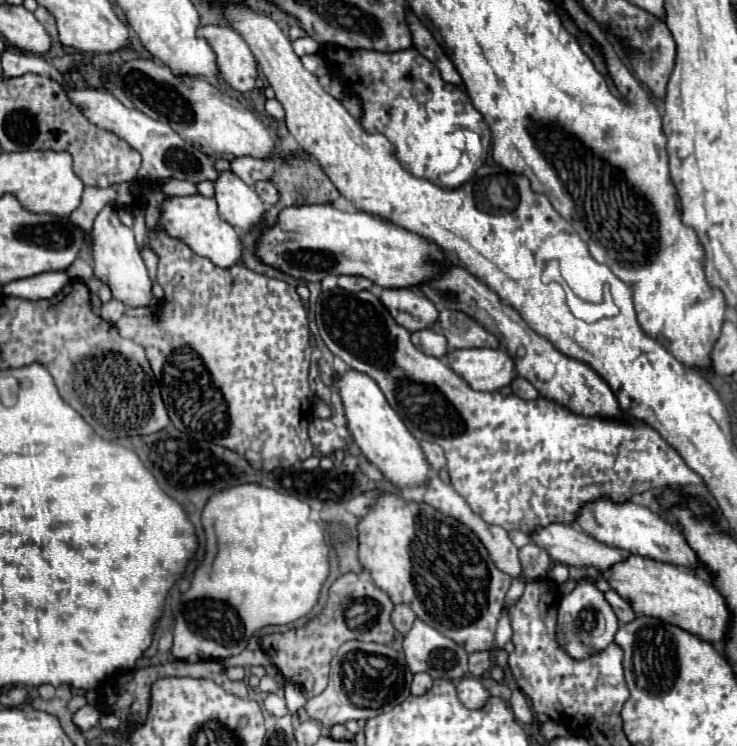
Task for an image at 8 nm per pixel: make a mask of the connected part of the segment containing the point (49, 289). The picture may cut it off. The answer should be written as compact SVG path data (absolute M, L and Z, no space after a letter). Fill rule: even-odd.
M63 270L43 272L37 276L9 282L3 286L3 292L7 296L17 296L17 298L25 298L25 300L39 300L39 298L55 296L67 282L69 282L69 276Z

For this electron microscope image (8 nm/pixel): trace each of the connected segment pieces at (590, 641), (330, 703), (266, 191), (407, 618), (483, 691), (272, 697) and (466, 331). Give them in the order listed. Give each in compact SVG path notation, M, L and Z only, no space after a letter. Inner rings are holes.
M579 580L577 588L563 596L561 602L559 602L559 610L557 610L557 634L555 634L555 640L559 644L561 650L565 650L573 660L585 660L585 658L591 658L599 652L603 652L611 642L613 642L613 636L619 628L619 622L611 610L611 606L607 604L607 600L603 598L603 594L597 590L597 586L589 580ZM575 632L579 636L579 640L585 644L585 646L579 646L577 652L569 652L567 650L567 638L575 640Z
M349 640L345 642L331 660L331 674L327 688L307 700L305 712L309 718L321 722L325 728L345 724L347 720L367 720L383 712L391 712L409 696L411 670L405 664L401 652L391 646Z
M259 180L259 182L255 182L255 192L259 194L259 198L261 198L267 206L273 206L273 204L279 200L279 192L277 192L277 188L275 188L271 182L267 182L267 180Z
M397 604L391 612L391 622L393 622L393 628L401 634L407 634L407 630L411 628L411 624L415 622L415 612L407 606L407 604Z
M465 676L457 682L457 698L461 700L463 706L471 708L471 710L477 710L477 708L483 708L489 700L489 692L487 688L481 684L479 678L473 678L473 676Z
M281 692L267 694L267 696L265 696L265 700L263 700L263 706L265 706L265 708L267 708L267 712L271 712L273 716L287 714L287 708L285 708L285 702L283 702L283 696L281 696Z
M441 310L433 330L447 338L451 350L457 348L499 348L499 340L479 326L471 316L457 310Z

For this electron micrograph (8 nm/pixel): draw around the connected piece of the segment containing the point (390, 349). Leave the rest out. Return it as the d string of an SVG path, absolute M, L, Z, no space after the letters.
M333 288L321 292L315 306L315 318L327 348L353 370L371 376L379 384L389 406L401 416L407 430L417 440L429 440L443 448L453 490L461 494L471 510L487 524L529 534L535 526L547 526L551 522L573 524L583 504L605 494L613 502L625 502L633 494L649 488L661 490L665 486L685 488L703 484L703 478L683 462L679 452L669 446L657 430L641 420L581 416L541 396L523 400L513 394L503 396L501 392L473 390L443 360L417 350L411 342L411 334L399 326L379 298L367 290L347 292Z

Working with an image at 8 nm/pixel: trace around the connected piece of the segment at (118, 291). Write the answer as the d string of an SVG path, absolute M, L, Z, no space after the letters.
M107 204L95 216L93 230L91 230L91 250L93 250L95 276L111 288L111 292L117 300L125 302L127 306L151 306L151 308L155 304L163 302L151 294L151 280L147 276L147 268L143 264L143 258L137 250L133 230L119 220L117 208L111 204Z

